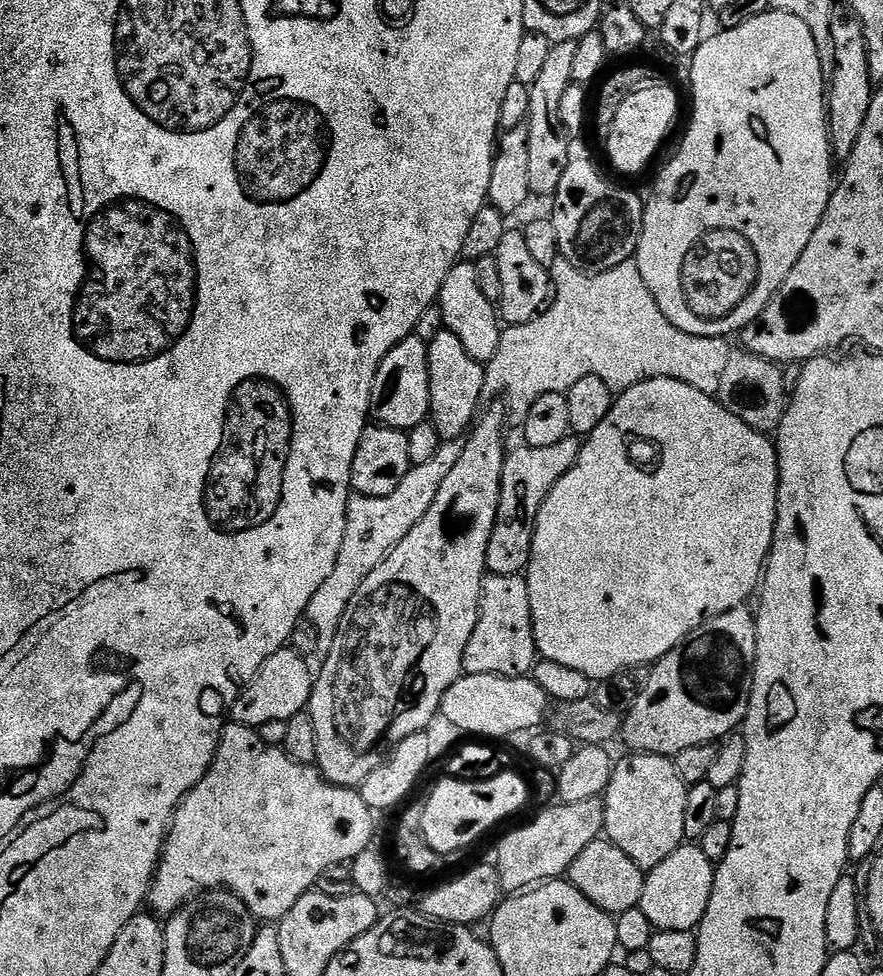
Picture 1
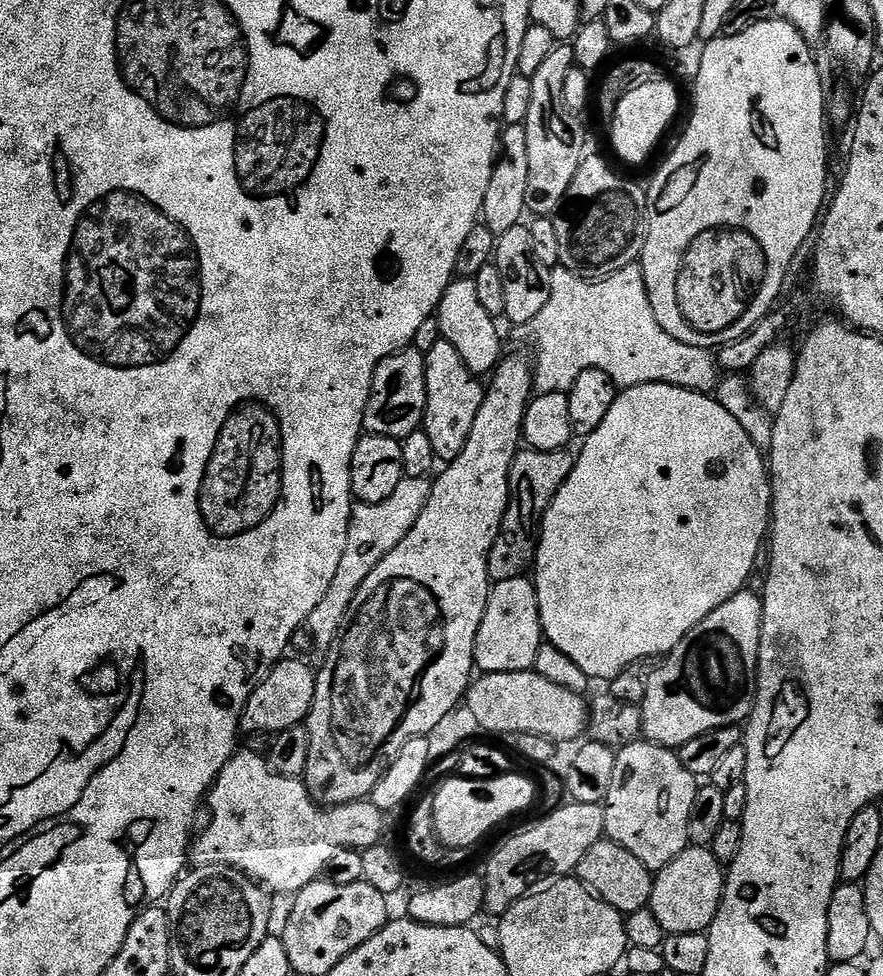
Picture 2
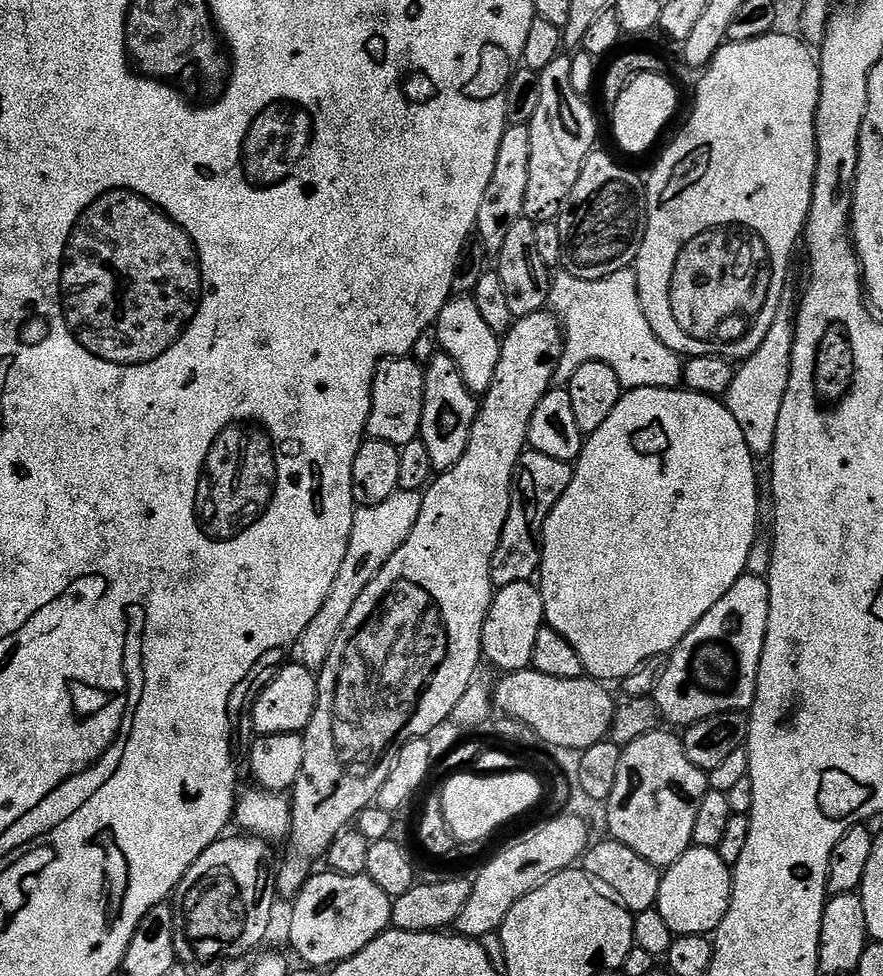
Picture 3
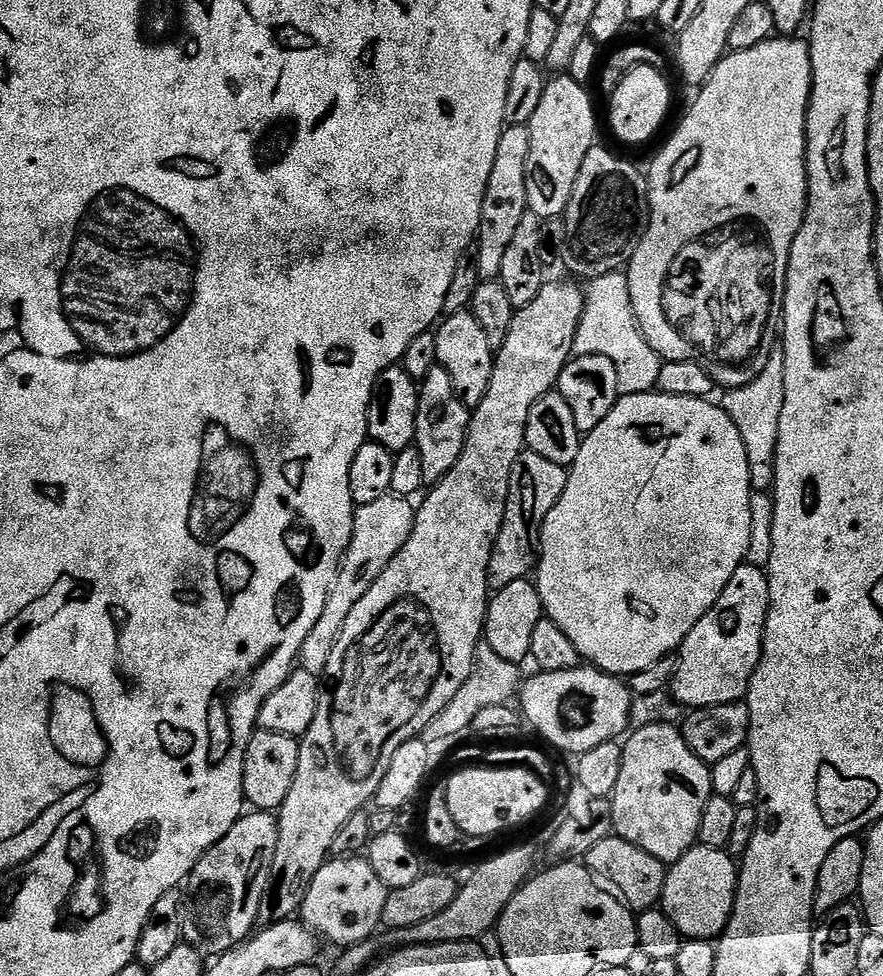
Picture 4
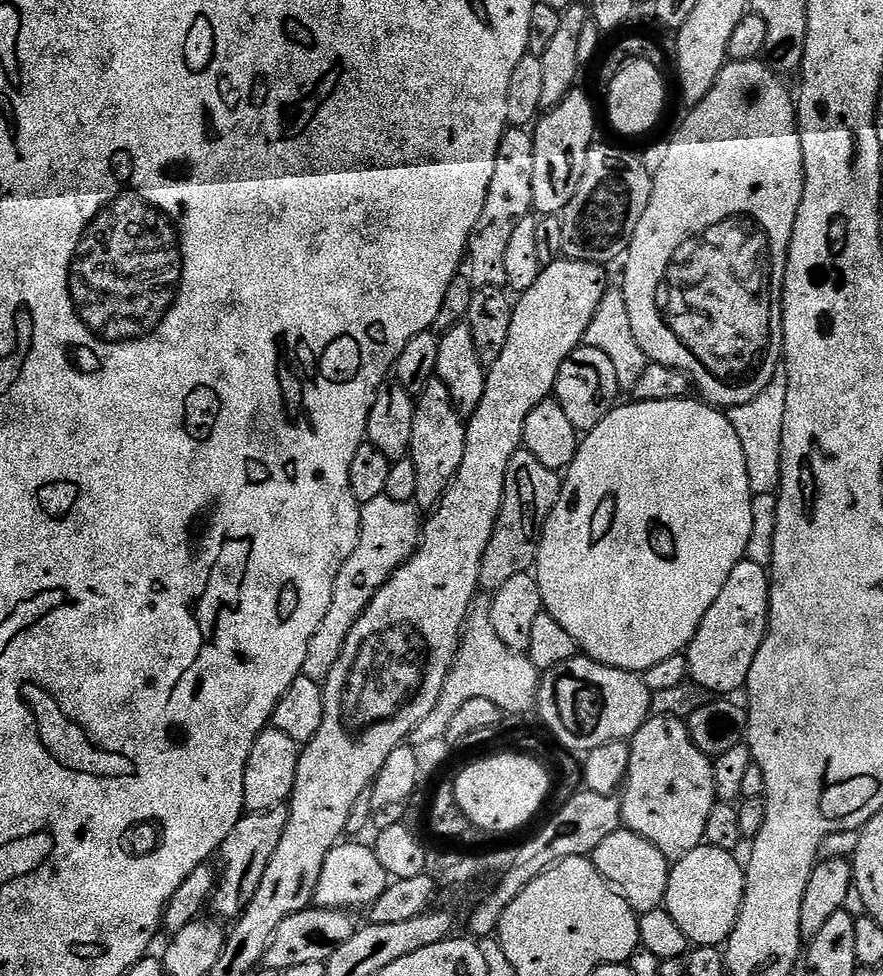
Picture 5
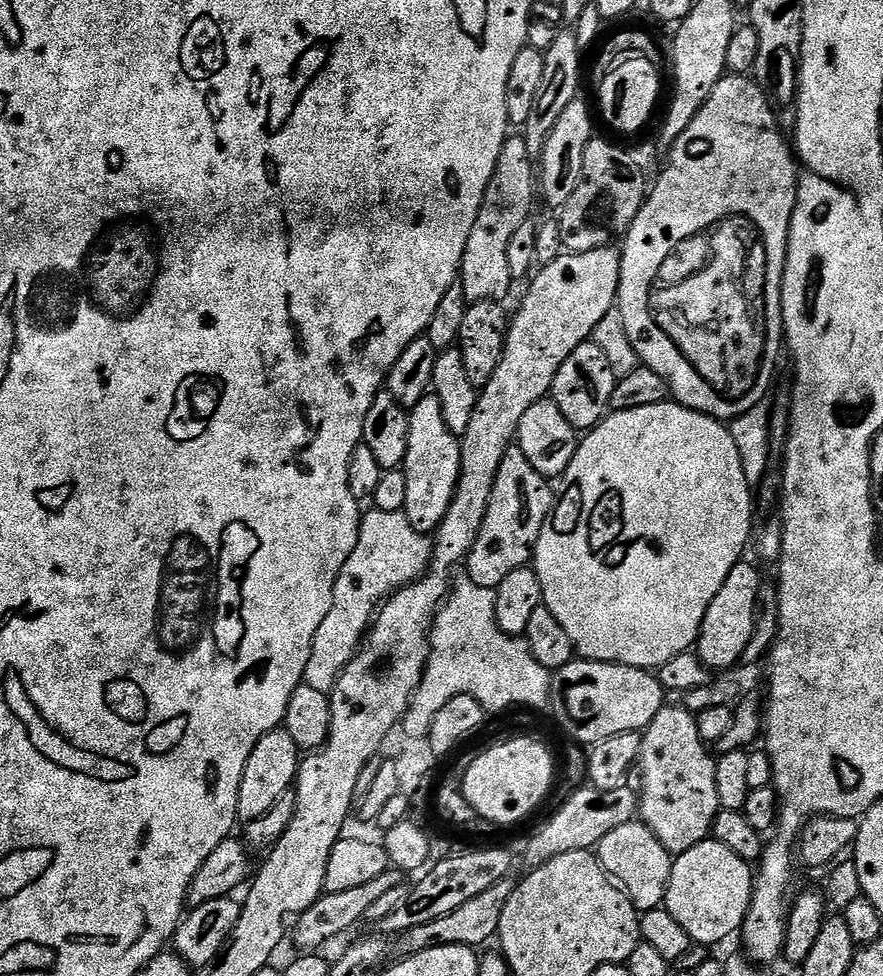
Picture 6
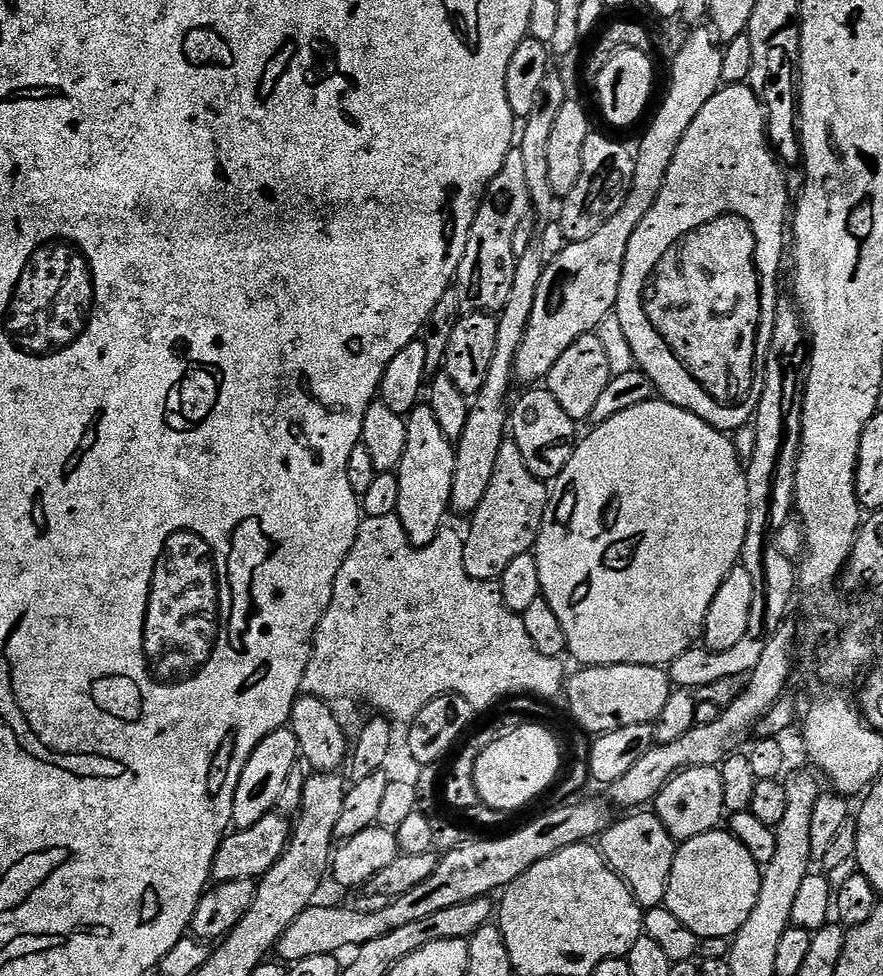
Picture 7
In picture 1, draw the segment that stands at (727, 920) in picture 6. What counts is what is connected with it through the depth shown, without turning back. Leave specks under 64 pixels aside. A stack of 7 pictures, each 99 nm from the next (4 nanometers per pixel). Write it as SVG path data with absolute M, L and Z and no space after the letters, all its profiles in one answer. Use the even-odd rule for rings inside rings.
M692 842L681 844L666 862L654 866L644 877L640 909L650 918L653 929L662 932L690 932L699 929L712 897L716 873L706 854Z

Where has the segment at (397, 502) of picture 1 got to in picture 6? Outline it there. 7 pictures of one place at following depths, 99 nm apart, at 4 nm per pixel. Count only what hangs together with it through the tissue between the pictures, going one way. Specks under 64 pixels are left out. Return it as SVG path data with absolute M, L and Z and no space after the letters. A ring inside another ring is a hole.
M373 507L361 515L354 554L346 558L346 566L342 566L338 574L330 614L326 614L322 626L318 626L318 634L314 634L314 646L310 646L310 662L306 662L304 671L305 684L314 686L314 690L331 693L342 670L356 655L364 633L368 631L384 601L393 592L413 584L428 571L433 547L433 537L414 530L414 526L410 526L410 518L406 518L403 511Z

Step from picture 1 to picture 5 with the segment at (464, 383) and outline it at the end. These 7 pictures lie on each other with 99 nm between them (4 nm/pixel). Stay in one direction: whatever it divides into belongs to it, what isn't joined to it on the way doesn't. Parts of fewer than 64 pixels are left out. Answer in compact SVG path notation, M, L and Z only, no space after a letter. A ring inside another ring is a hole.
M433 378L415 397L414 434L410 459L414 462L414 471L418 474L415 505L420 510L431 510L439 504L448 488L448 482L456 476L458 466L462 466L462 454L466 454L465 417L456 413L450 390L441 380Z

